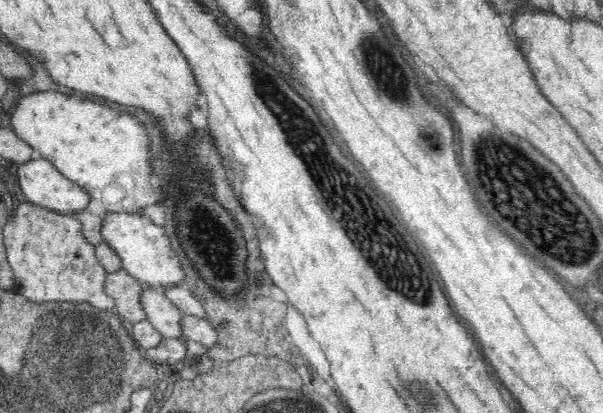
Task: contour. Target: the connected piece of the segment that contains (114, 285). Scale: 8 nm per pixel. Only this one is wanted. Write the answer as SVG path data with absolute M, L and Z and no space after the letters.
M121 269L118 272L108 273L104 283L105 295L113 300L113 313L116 316L132 324L146 319L146 313L142 310L140 302L143 287L138 279Z

